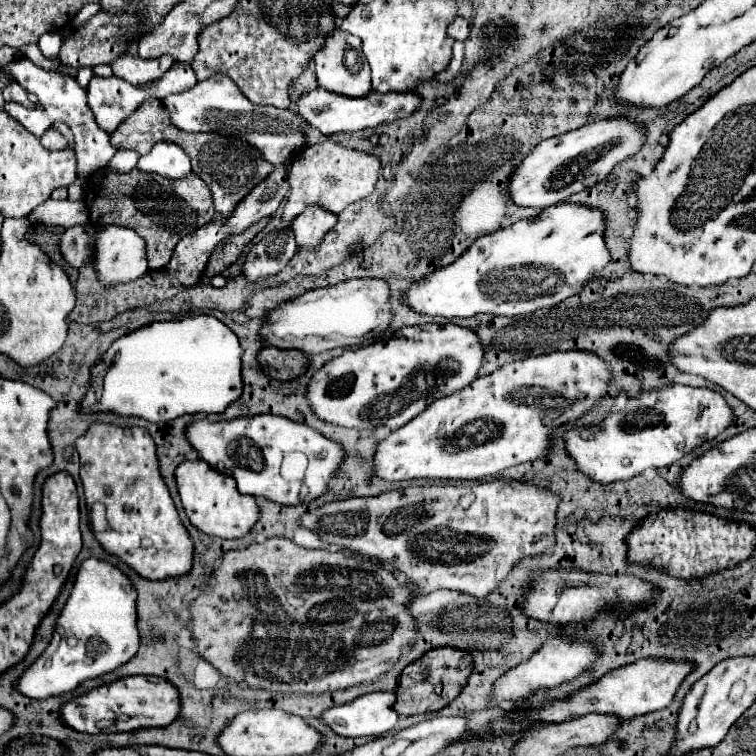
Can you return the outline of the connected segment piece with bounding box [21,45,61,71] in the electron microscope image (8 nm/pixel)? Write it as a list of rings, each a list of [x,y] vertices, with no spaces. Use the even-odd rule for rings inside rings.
[[[27,45],[27,47],[23,47],[23,49],[21,49],[21,55],[23,55],[23,57],[27,57],[29,61],[33,61],[35,65],[43,67],[43,69],[51,69],[51,71],[57,71],[57,69],[61,67],[61,61],[45,57],[37,45]]]

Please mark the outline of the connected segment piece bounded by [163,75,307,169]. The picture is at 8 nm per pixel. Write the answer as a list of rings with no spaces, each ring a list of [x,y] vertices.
[[[213,75],[205,81],[199,81],[193,89],[163,99],[163,105],[169,111],[173,125],[177,125],[179,129],[187,133],[213,131],[245,139],[263,155],[265,161],[269,161],[275,167],[283,165],[285,169],[289,169],[289,161],[293,161],[295,155],[307,147],[307,121],[297,111],[293,113],[289,109],[253,105],[225,75]]]

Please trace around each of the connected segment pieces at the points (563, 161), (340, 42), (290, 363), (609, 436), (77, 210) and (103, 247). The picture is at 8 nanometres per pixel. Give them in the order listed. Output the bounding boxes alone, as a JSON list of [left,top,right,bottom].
[[509,117,645,207],[315,29,371,97],[259,347,309,381],[565,385,735,483],[29,200,89,227],[93,225,147,287]]

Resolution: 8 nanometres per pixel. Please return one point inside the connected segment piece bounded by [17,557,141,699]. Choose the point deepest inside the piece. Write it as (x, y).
(103, 604)

